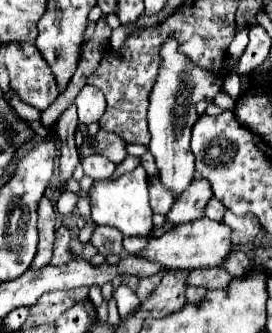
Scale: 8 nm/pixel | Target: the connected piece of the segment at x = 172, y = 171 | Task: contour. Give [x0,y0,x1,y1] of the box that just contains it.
[149,36,223,194]

